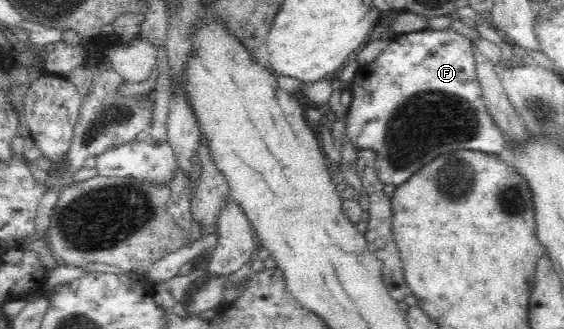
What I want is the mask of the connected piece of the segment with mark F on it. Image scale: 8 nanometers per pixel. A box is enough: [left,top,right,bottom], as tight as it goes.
[344,28,506,185]

